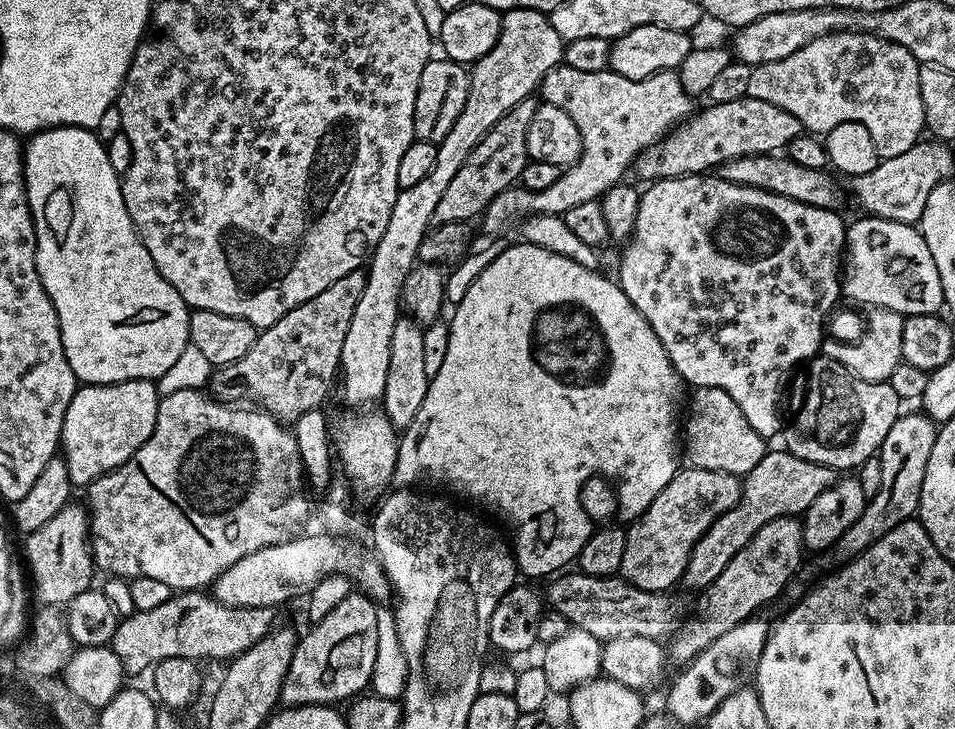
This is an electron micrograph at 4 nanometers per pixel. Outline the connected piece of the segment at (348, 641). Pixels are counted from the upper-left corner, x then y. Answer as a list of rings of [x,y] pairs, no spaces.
[[[353,590],[349,592],[346,598],[342,598],[342,602],[338,602],[338,606],[334,606],[334,610],[330,610],[330,614],[326,614],[326,618],[315,621],[311,625],[312,629],[308,633],[301,635],[296,642],[296,649],[294,650],[294,658],[290,662],[290,666],[286,670],[286,678],[282,682],[282,690],[280,691],[281,705],[290,708],[301,708],[307,704],[326,704],[329,706],[339,705],[339,700],[343,702],[351,701],[353,698],[361,695],[371,685],[372,674],[376,670],[376,659],[378,658],[378,614],[376,613],[377,605],[374,603],[371,596],[359,591]]]

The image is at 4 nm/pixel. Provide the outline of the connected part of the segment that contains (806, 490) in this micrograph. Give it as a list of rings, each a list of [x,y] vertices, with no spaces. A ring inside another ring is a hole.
[[[787,450],[779,451],[765,451],[762,462],[758,462],[758,466],[754,466],[754,470],[742,478],[740,501],[726,510],[726,514],[719,516],[706,530],[706,534],[702,534],[702,538],[698,538],[692,557],[686,562],[683,587],[697,590],[710,587],[714,578],[726,570],[726,562],[730,562],[730,558],[734,558],[734,554],[738,554],[738,550],[742,550],[742,546],[746,546],[746,542],[750,542],[750,538],[754,538],[754,534],[758,534],[766,522],[774,522],[774,518],[783,516],[799,517],[807,512],[818,494],[836,483],[837,469],[806,462]]]

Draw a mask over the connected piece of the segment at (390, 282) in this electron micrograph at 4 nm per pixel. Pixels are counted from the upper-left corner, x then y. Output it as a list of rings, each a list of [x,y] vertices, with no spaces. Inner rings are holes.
[[[519,8],[501,15],[498,42],[494,42],[494,50],[490,50],[490,54],[471,65],[472,81],[466,106],[462,106],[462,114],[458,114],[458,120],[450,126],[450,134],[436,145],[430,174],[426,174],[426,178],[415,186],[400,189],[394,210],[390,210],[390,222],[386,222],[386,230],[367,261],[368,281],[362,290],[362,298],[358,298],[358,306],[354,306],[354,318],[350,318],[350,330],[346,330],[346,342],[342,342],[340,355],[339,375],[342,380],[344,376],[340,392],[348,403],[345,405],[372,406],[375,400],[377,403],[383,397],[386,370],[390,370],[390,337],[394,335],[394,326],[402,319],[404,283],[418,263],[424,235],[433,227],[432,219],[434,210],[438,210],[438,201],[442,199],[446,186],[450,186],[450,178],[454,178],[454,174],[462,170],[462,162],[470,158],[470,150],[482,142],[498,118],[502,118],[510,106],[518,106],[518,102],[533,95],[539,89],[542,78],[561,64],[565,43],[543,12]]]

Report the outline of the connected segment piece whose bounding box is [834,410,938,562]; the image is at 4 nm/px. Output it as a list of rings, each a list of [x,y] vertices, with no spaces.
[[[920,410],[905,411],[894,422],[894,426],[890,426],[878,453],[882,466],[882,486],[878,486],[878,494],[874,494],[865,503],[858,522],[854,522],[854,526],[850,526],[836,540],[834,553],[837,561],[855,560],[867,548],[874,546],[878,538],[890,534],[894,526],[913,519],[919,513],[926,462],[930,462],[930,450],[934,450],[937,431],[937,421],[925,416]]]

